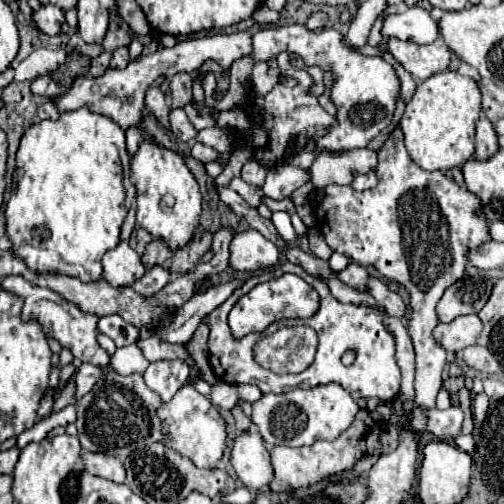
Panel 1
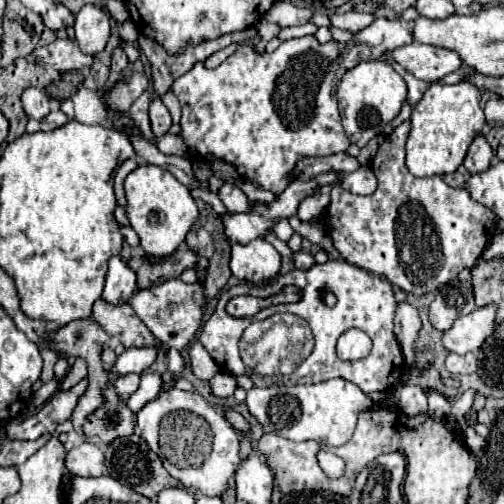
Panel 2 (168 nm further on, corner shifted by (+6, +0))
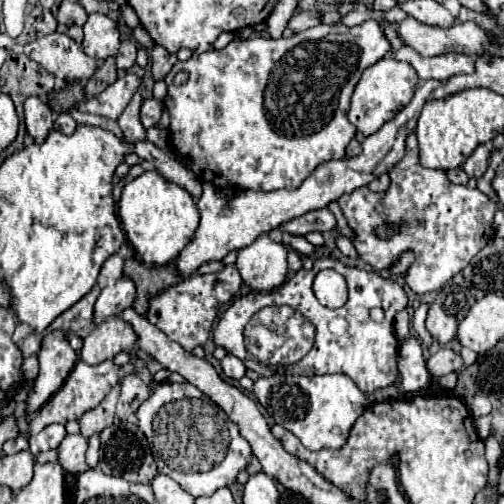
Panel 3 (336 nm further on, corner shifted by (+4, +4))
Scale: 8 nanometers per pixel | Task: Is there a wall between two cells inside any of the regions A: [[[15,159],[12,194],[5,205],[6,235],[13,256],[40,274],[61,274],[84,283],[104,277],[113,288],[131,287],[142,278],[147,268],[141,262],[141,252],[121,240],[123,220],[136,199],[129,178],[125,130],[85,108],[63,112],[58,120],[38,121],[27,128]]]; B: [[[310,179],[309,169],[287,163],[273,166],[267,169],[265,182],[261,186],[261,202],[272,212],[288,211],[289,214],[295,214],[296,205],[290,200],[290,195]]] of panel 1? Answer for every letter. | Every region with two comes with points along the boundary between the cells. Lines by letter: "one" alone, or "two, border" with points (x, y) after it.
A: two, border (121, 240), (102, 257), (103, 276)
B: two, border (263, 196), (267, 195), (275, 199), (289, 197)

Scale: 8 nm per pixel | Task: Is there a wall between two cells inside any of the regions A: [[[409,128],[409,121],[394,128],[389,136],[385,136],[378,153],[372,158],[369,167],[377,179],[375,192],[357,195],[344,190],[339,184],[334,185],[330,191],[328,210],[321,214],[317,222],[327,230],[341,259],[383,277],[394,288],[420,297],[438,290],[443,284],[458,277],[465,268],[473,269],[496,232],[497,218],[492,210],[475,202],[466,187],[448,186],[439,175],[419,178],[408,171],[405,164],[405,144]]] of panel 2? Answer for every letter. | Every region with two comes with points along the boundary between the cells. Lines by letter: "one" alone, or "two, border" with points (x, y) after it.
A: one

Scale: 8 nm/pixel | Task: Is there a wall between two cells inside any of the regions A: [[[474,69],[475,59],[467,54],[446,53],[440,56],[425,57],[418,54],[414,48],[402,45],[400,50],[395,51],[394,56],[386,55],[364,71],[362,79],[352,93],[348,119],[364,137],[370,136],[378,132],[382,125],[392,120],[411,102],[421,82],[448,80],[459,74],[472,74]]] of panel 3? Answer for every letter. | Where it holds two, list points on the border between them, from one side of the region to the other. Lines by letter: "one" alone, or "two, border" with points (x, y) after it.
A: two, border (392, 56), (406, 61), (422, 81)

